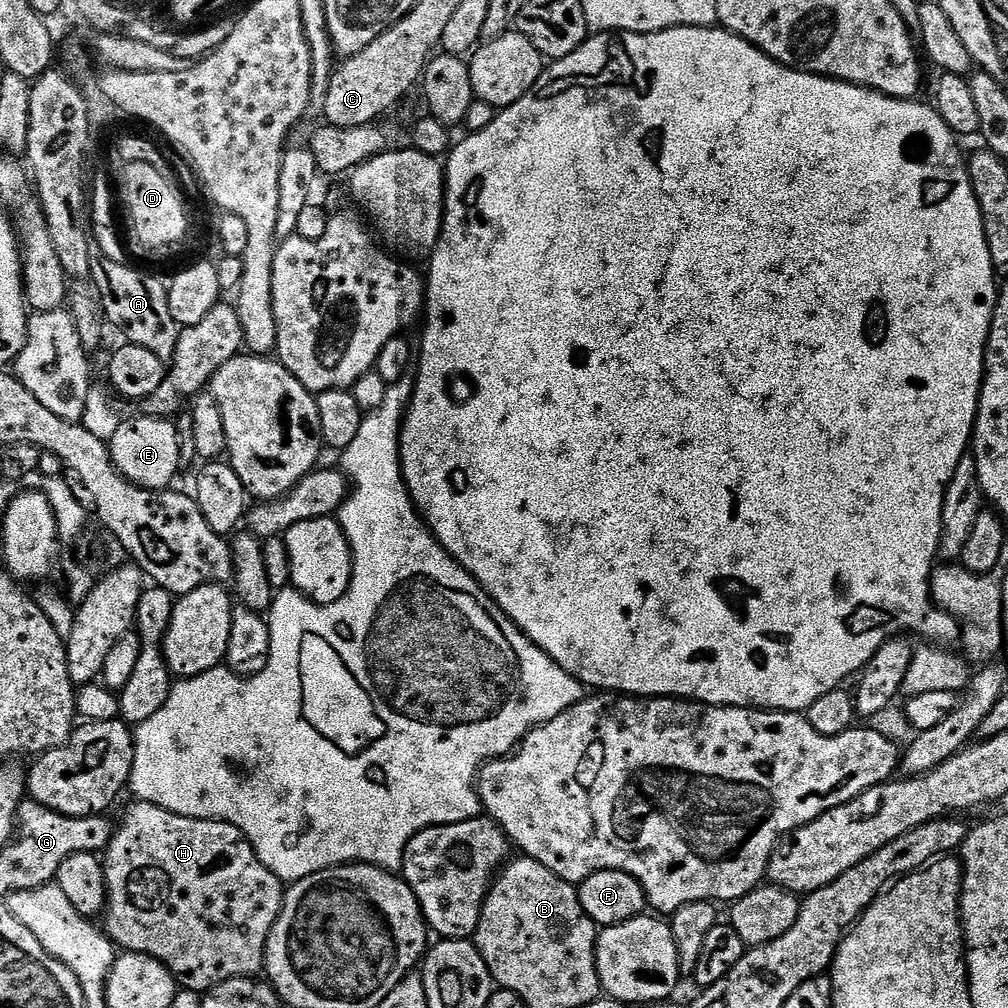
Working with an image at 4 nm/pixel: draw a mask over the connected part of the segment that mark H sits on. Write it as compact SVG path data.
M136 802L133 805L133 808L125 814L124 821L118 824L113 831L112 841L106 849L104 880L108 883L108 903L106 905L108 939L116 945L117 949L124 952L141 952L143 956L153 956L156 960L161 960L176 977L180 988L189 988L201 994L209 992L214 986L227 980L233 980L239 976L255 977L263 973L264 951L268 945L270 930L280 917L280 907L284 905L286 888L282 881L262 863L244 833L238 831L234 825L226 824L222 820L197 820L194 816L179 816L170 810L161 808L158 804Z

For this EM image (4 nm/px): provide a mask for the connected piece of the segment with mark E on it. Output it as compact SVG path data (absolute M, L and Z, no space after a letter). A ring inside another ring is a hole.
M136 414L133 420L125 419L110 439L112 463L117 471L142 488L164 490L180 468L180 436L171 419L163 416Z

